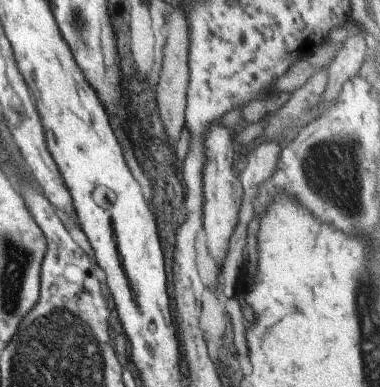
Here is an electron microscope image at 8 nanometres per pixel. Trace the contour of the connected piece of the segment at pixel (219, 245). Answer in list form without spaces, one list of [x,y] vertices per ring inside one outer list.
[[[212,124],[206,130],[206,136],[203,136],[201,140],[203,155],[205,156],[200,177],[203,192],[203,227],[206,232],[206,248],[209,255],[220,266],[219,274],[227,252],[228,238],[230,238],[236,222],[236,214],[242,196],[242,187],[238,176],[233,174],[234,142],[232,140],[234,138],[228,132],[228,128],[220,126],[220,124]]]

